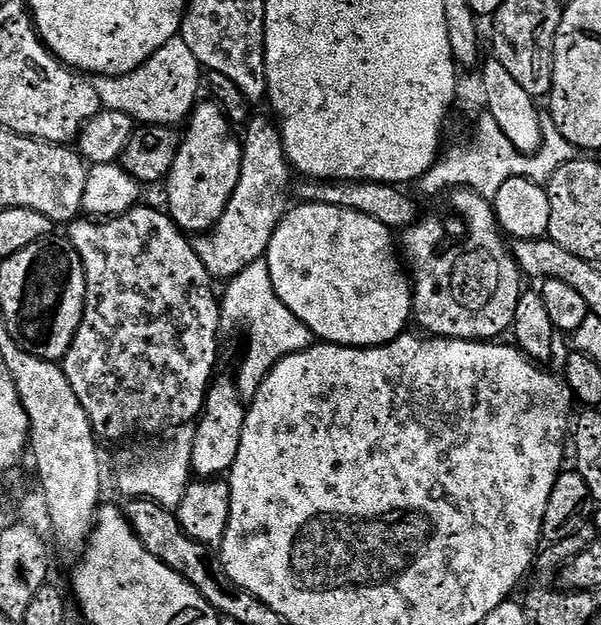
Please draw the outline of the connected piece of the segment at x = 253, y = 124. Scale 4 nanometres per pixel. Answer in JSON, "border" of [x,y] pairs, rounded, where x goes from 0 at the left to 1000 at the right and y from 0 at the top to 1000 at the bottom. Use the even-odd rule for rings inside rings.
{"border":[[[419,187],[409,198],[409,208],[413,229],[409,222],[396,296],[358,363],[349,373],[334,374],[328,381],[333,384],[323,389],[336,424],[343,424],[346,438],[359,450],[383,448],[403,437],[409,424],[444,410],[453,376],[481,330],[473,304],[479,299],[483,262],[473,246],[473,224],[466,221],[464,202],[446,190]]]}

